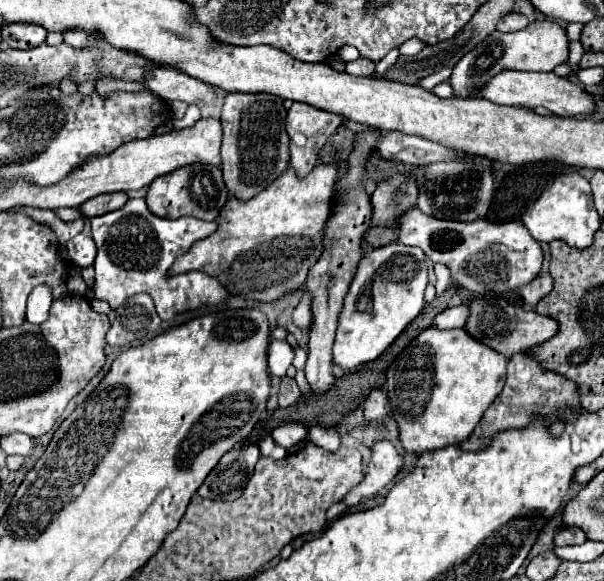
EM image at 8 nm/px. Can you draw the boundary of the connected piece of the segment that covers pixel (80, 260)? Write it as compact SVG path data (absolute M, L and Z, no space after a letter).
M78 234L72 240L68 240L64 244L64 248L68 250L68 258L70 262L74 262L76 266L84 268L84 266L92 266L94 264L94 256L96 256L96 244L90 236L86 234Z

